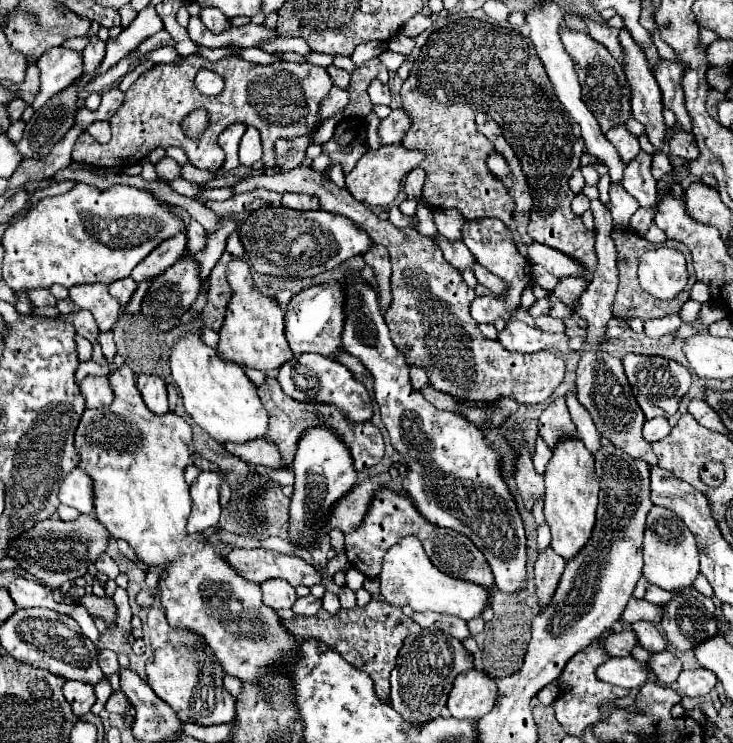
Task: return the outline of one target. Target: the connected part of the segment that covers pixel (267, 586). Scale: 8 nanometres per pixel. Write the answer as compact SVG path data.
M279 579L265 581L261 585L261 591L263 591L263 603L275 611L291 609L297 599L295 589L287 581L279 581Z

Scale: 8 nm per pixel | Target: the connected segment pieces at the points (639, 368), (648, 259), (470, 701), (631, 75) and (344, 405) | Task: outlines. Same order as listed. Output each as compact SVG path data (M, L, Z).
M627 353L623 357L623 367L625 367L625 375L629 379L629 385L633 389L633 397L637 399L637 403L643 409L647 419L653 419L653 417L667 417L669 419L671 415L675 415L681 397L691 387L689 369L683 367L681 363L665 359L665 357Z
M669 247L647 251L639 261L639 283L657 299L675 297L687 283L683 253Z
M473 667L455 677L447 707L455 719L477 721L493 709L497 701L495 681L481 669Z
M621 29L619 33L619 41L623 45L623 51L625 51L625 75L627 75L627 81L631 85L631 113L637 121L641 121L645 125L645 131L647 131L647 137L649 141L653 143L655 149L663 149L665 143L667 143L667 127L665 127L665 119L663 119L663 101L661 101L661 93L659 93L659 85L651 73L651 67L641 51L639 45L635 45L635 41L631 39L631 35Z
M307 353L307 365L301 363L301 357L295 357L295 359L287 361L283 367L279 367L277 381L283 389L283 393L287 393L289 397L293 397L297 401L309 401L309 403L319 403L319 401L333 403L339 409L343 409L347 413L347 417L355 423L367 421L373 415L371 399L367 395L365 385L359 383L347 367L343 367L341 363L337 363L329 357Z

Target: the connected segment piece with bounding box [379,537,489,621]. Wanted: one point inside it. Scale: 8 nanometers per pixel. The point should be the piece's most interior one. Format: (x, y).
(407, 576)

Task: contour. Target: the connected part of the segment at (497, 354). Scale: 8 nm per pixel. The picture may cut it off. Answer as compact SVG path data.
M295 167L287 173L275 175L259 173L237 181L231 185L231 189L233 193L251 193L255 189L267 189L275 193L315 193L321 201L321 209L355 221L373 243L385 245L393 267L393 301L385 313L391 339L405 355L409 365L425 369L435 389L455 397L467 397L471 401L513 397L519 403L543 403L563 381L565 361L561 357L549 351L537 351L529 355L507 351L499 341L483 337L483 333L477 329L477 321L469 313L475 291L467 287L461 273L453 265L447 265L443 251L431 237L423 237L411 227L399 229L391 221L379 219L361 201L355 201L347 189L339 189L337 185L323 181L321 173L309 167Z

